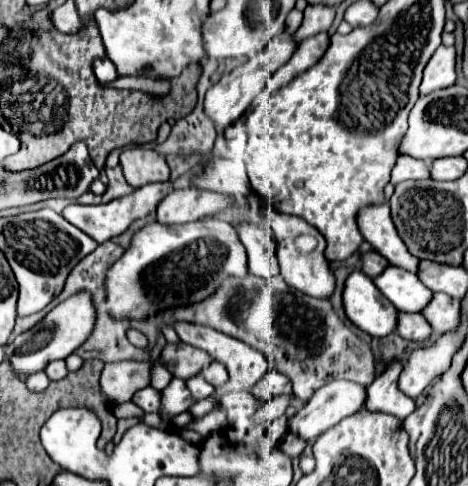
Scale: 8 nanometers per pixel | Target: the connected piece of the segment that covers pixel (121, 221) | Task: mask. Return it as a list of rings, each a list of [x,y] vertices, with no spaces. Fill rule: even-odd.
[[[165,181],[165,183],[149,183],[149,185],[139,187],[139,189],[133,191],[131,195],[113,199],[113,201],[109,201],[109,203],[105,203],[105,205],[103,205],[103,203],[101,203],[101,205],[77,205],[77,203],[67,205],[61,215],[63,215],[69,223],[73,223],[75,227],[79,227],[83,233],[87,233],[89,237],[93,237],[97,243],[105,243],[105,241],[109,241],[111,237],[121,235],[135,219],[141,219],[141,217],[145,217],[147,213],[155,211],[157,205],[161,203],[161,199],[163,199],[165,195],[169,195],[171,191],[173,191],[173,189],[171,189],[171,183],[169,183],[169,181]]]

